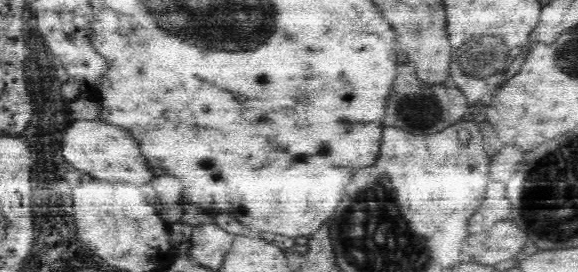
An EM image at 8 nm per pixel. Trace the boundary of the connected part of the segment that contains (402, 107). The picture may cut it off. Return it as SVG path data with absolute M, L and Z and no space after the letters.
M398 64L396 78L385 98L386 106L382 106L382 126L402 126L402 130L414 130L416 135L436 134L456 121L460 121L469 107L465 94L456 86L447 82L424 82L414 76L413 64Z

